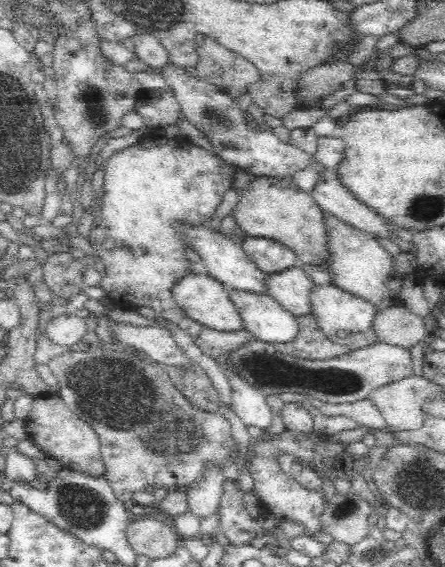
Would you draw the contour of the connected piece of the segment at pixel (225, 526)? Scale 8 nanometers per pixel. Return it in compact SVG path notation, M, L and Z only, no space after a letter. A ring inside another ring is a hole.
M225 480L223 485L223 494L220 499L218 512L220 533L223 533L231 545L244 546L245 544L253 543L253 539L261 536L266 531L265 527L261 526L258 519L251 518L246 510L244 496L246 493L237 488L236 481Z

